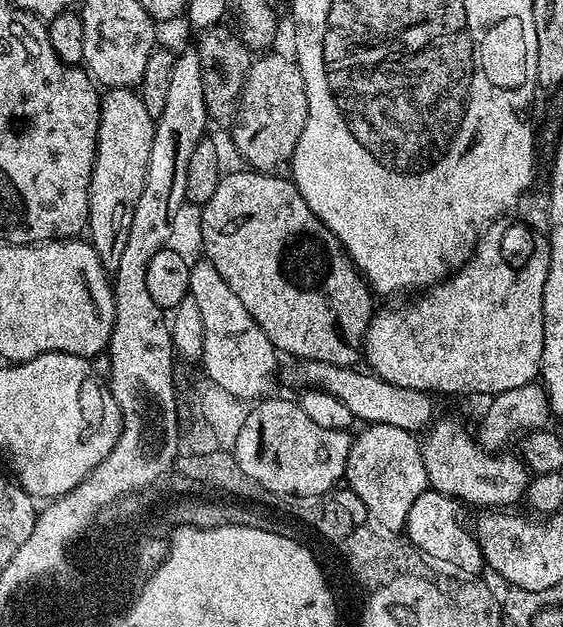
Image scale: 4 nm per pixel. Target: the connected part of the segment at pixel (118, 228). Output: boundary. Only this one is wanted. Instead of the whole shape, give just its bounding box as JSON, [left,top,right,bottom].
[86,88,156,272]

